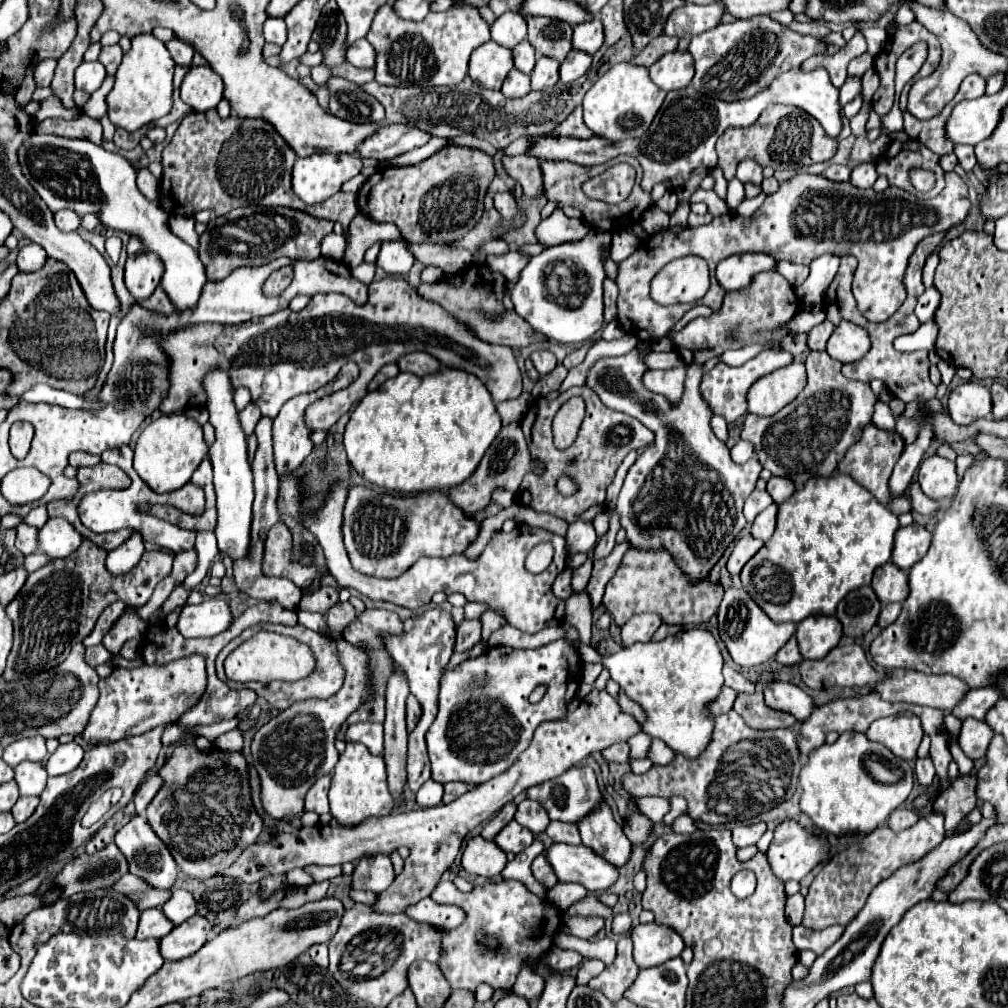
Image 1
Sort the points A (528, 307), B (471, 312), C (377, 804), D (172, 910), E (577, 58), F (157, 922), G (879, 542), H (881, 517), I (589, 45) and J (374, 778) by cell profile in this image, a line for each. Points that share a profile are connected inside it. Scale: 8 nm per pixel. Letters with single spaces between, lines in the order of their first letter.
A
B
C J
D
E
F
G H
I

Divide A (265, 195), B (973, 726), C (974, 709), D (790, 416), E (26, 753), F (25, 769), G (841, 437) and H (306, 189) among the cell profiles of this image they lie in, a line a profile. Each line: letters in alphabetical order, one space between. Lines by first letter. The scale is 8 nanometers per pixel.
A
B
C
D G
E
F
H

